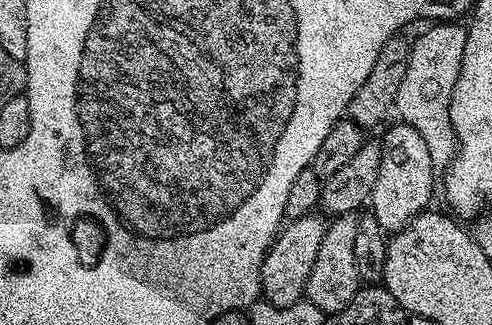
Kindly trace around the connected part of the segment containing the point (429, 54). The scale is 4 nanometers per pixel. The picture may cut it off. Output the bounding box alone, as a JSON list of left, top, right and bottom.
[393,20,467,168]

